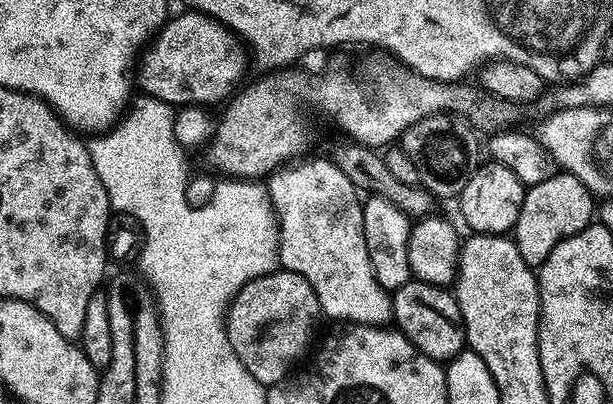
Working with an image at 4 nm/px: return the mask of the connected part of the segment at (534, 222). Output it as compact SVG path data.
M553 172L542 184L527 187L522 200L522 212L518 212L514 241L522 260L533 268L540 267L554 252L554 248L562 240L582 232L586 227L593 225L594 196L572 174Z

